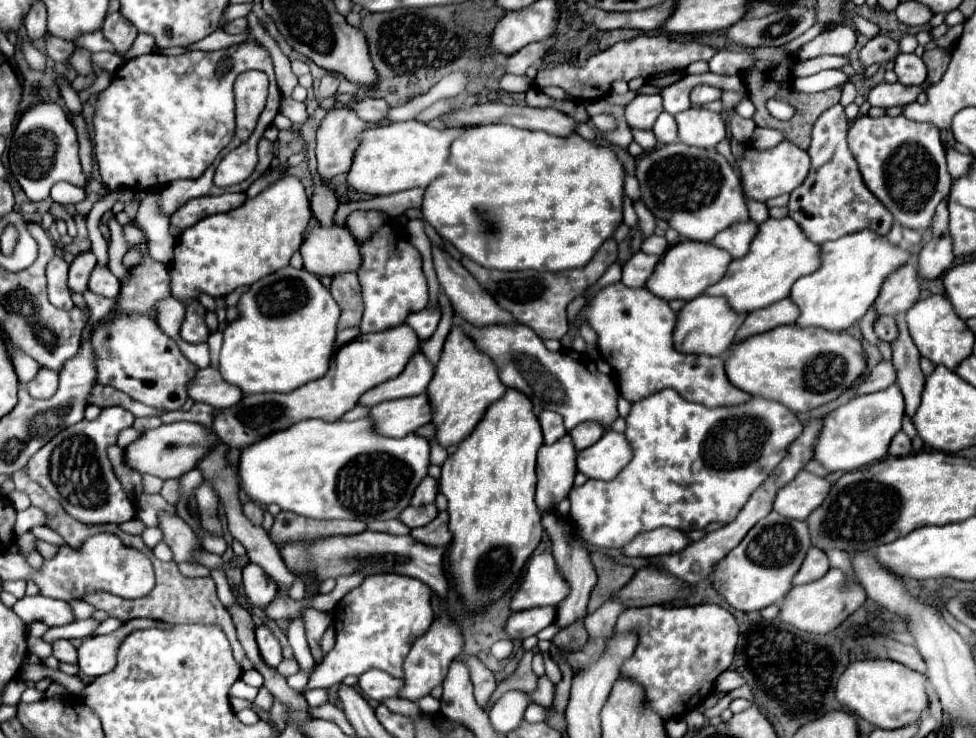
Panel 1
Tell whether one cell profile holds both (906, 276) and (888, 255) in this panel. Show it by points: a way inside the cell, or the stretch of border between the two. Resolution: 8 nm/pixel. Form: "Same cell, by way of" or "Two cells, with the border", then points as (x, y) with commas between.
Two cells, with the border (873, 305), (881, 292), (882, 284), (889, 278), (889, 275), (892, 275), (897, 269), (906, 265), (913, 258)

